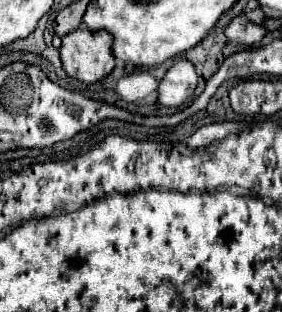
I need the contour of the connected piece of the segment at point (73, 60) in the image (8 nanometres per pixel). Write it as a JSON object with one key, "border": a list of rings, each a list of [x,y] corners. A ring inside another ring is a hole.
{"border":[[[86,27],[68,33],[60,47],[62,69],[84,83],[94,83],[114,69],[112,37],[106,31],[94,33]]]}

